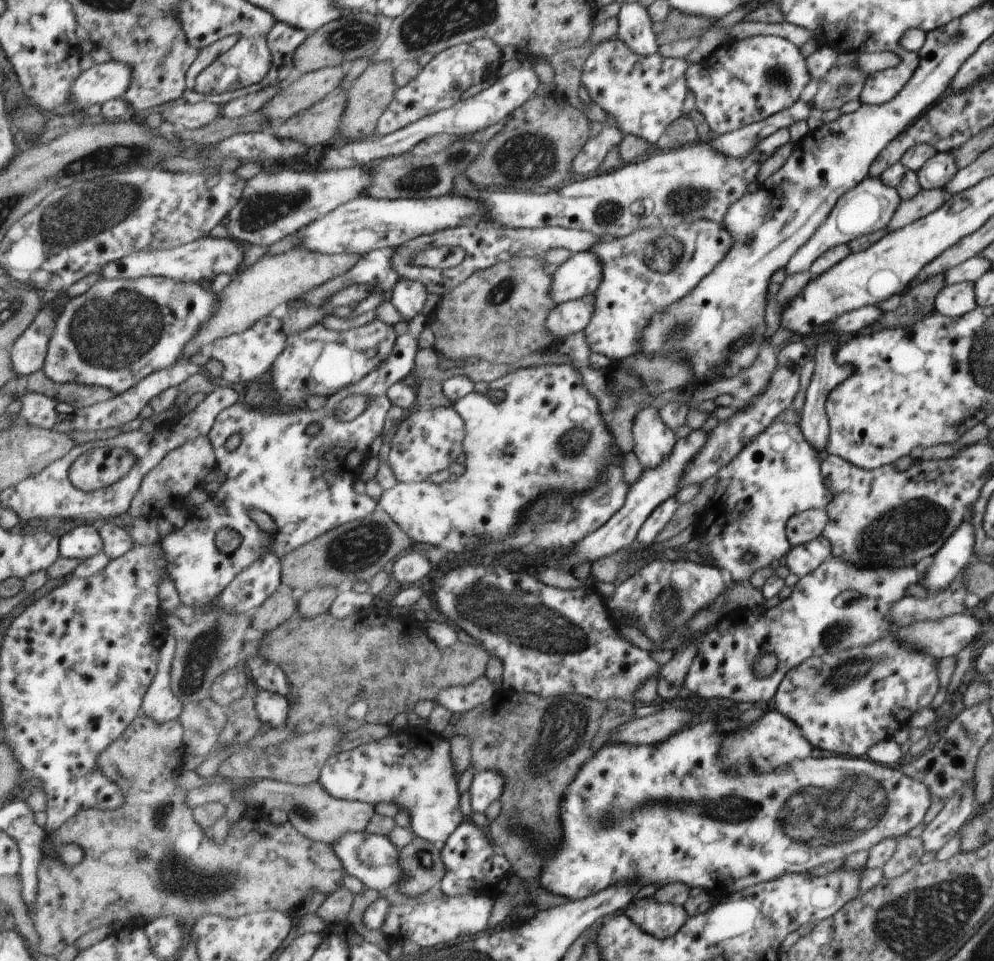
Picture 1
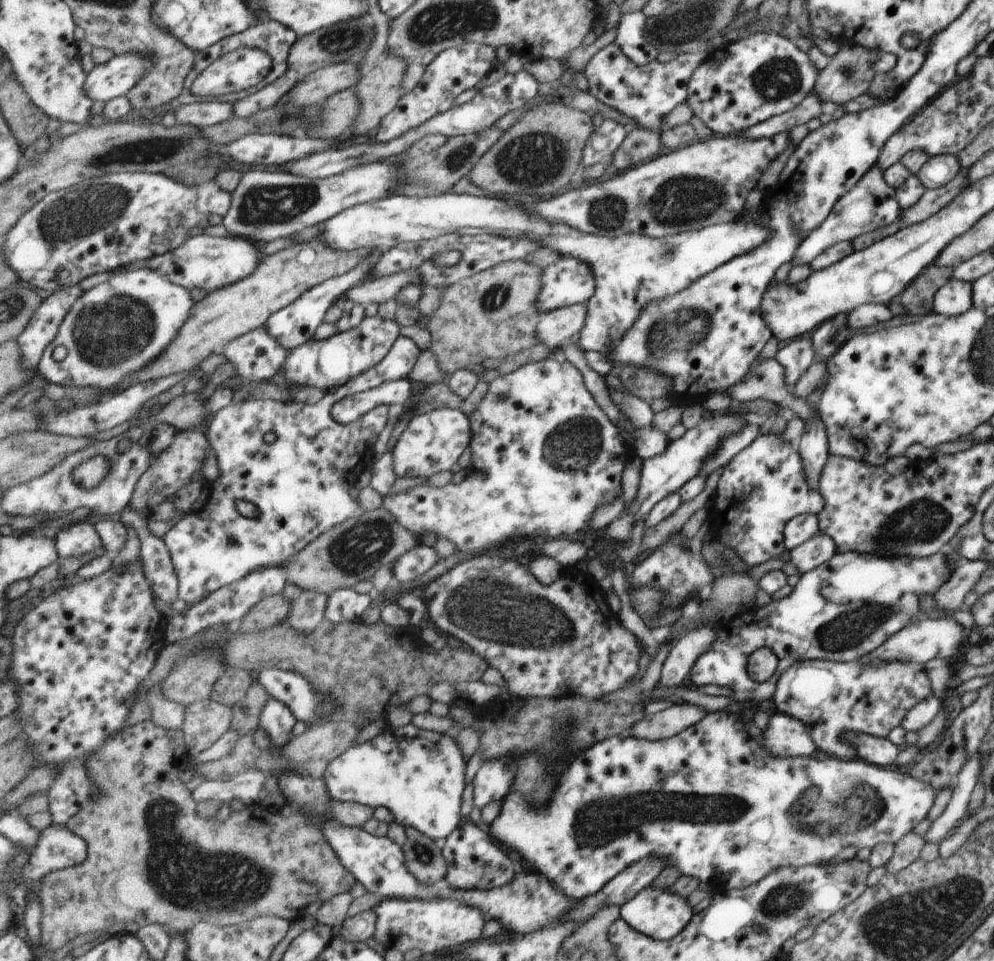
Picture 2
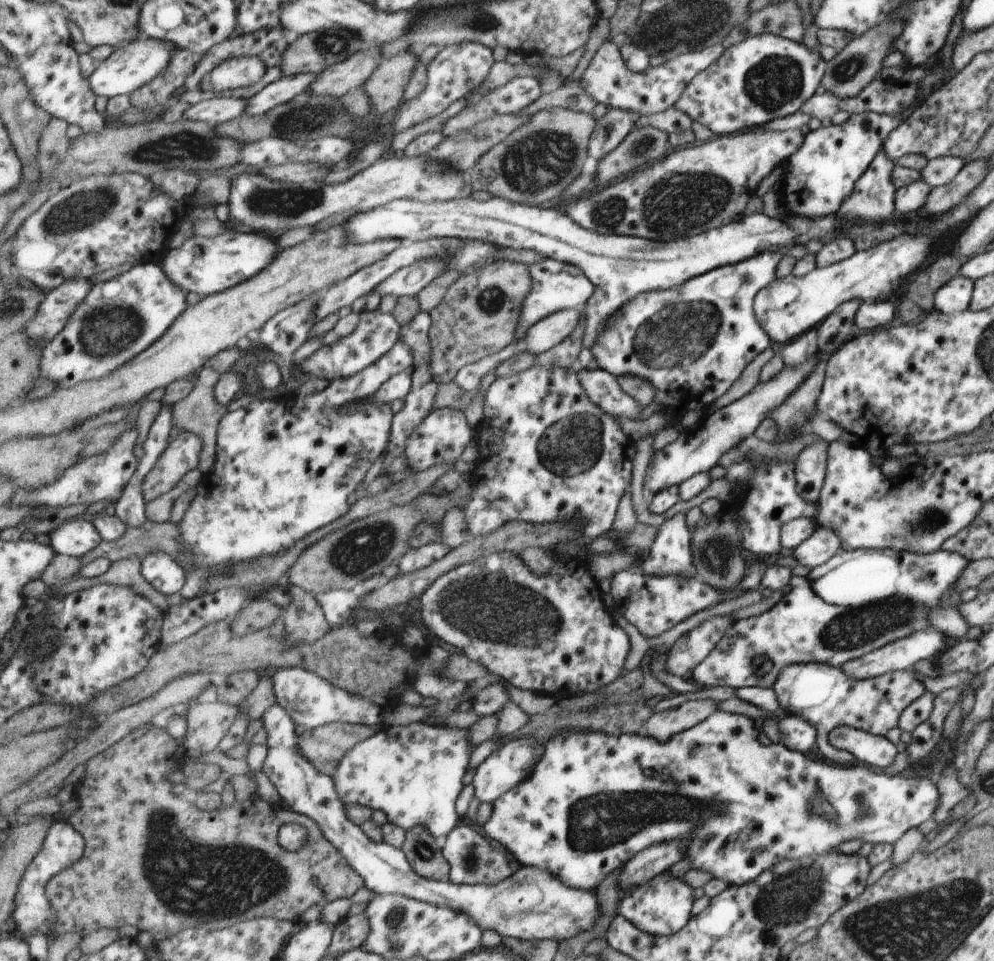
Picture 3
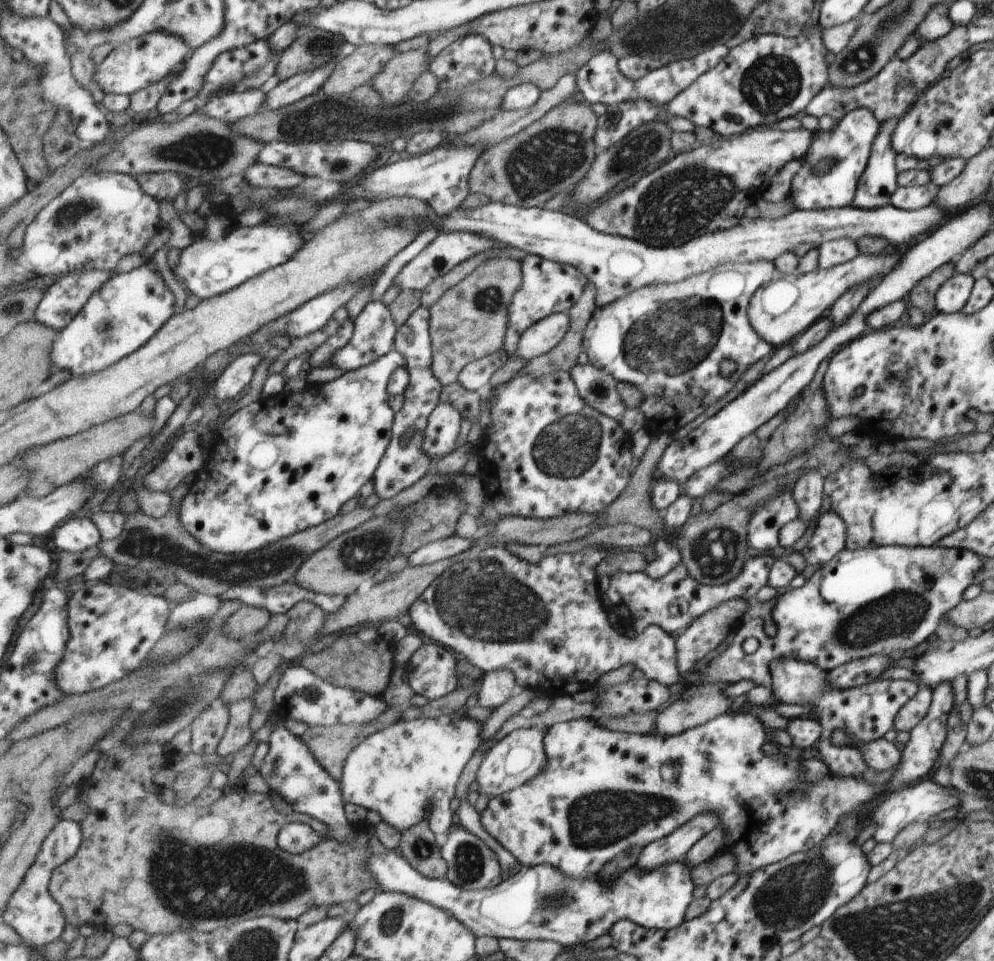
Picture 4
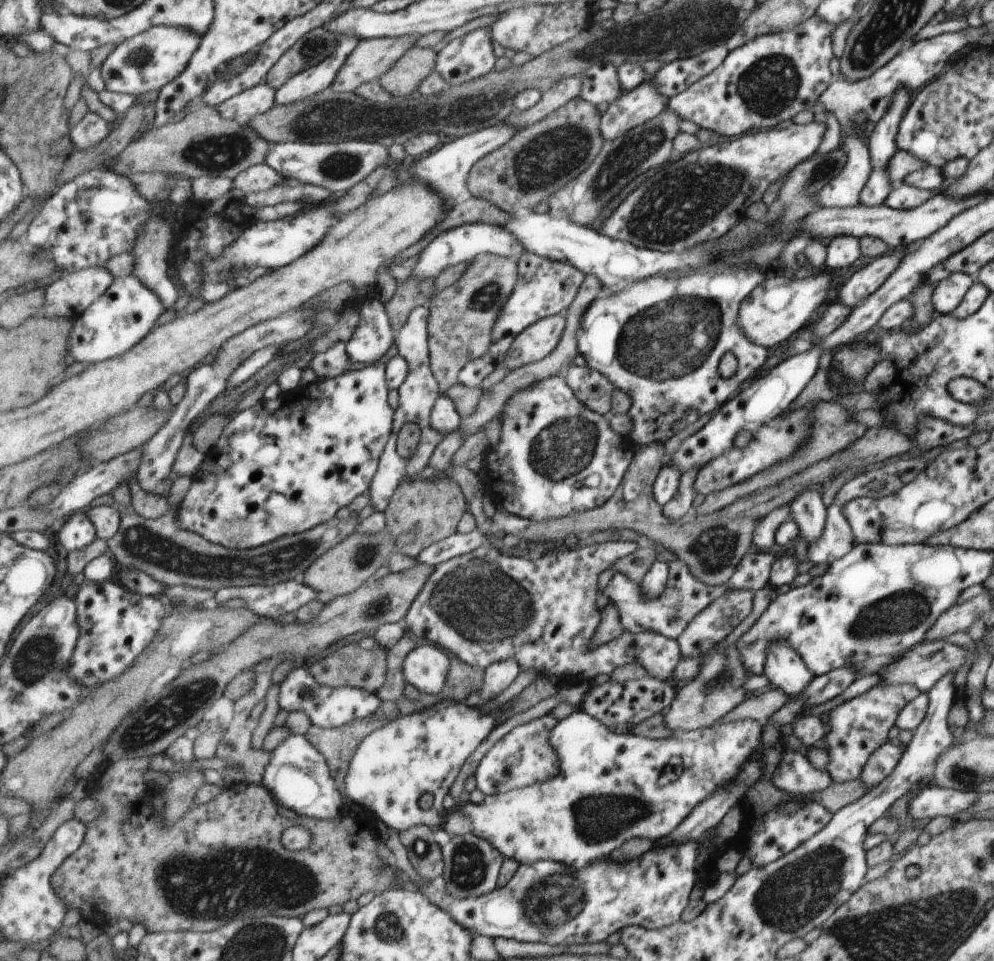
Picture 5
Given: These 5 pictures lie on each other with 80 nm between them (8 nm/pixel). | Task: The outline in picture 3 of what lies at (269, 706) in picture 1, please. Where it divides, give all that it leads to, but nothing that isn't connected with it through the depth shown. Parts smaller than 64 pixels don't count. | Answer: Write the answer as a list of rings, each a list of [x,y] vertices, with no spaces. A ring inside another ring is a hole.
[[[281,705],[272,706],[264,714],[262,720],[263,726],[268,733],[268,752],[262,766],[263,772],[265,772],[281,798],[288,803],[291,810],[310,816],[320,824],[320,827],[324,829],[327,840],[330,840],[347,857],[352,867],[363,876],[366,886],[371,890],[373,896],[400,894],[420,901],[427,901],[434,905],[439,904],[452,908],[457,912],[468,914],[483,930],[495,930],[503,938],[515,937],[524,941],[551,939],[559,942],[572,939],[575,935],[589,931],[593,928],[593,924],[597,924],[597,920],[600,919],[600,902],[596,899],[594,890],[588,891],[587,889],[570,887],[560,877],[556,877],[548,870],[537,867],[522,865],[507,880],[496,885],[462,885],[451,880],[445,882],[422,877],[411,866],[407,855],[400,848],[395,848],[384,842],[380,844],[371,842],[369,836],[359,828],[359,825],[347,816],[345,803],[339,796],[334,778],[325,772],[321,772],[314,762],[304,758],[299,746],[300,736],[295,732],[296,722]]]

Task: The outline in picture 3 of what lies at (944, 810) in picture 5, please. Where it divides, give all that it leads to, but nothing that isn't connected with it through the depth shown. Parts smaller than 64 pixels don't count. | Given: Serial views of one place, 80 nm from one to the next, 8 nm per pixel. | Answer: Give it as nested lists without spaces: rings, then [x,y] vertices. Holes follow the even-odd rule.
[[[717,709],[707,719],[702,720],[695,726],[681,731],[666,741],[656,741],[653,737],[645,734],[625,733],[619,735],[606,735],[599,731],[574,731],[573,729],[563,729],[550,739],[546,740],[543,746],[543,753],[540,761],[536,764],[533,772],[527,780],[519,786],[506,792],[501,798],[492,802],[492,813],[485,822],[485,834],[496,844],[502,845],[509,853],[522,865],[537,867],[548,870],[556,877],[560,877],[566,885],[576,889],[587,889],[593,891],[601,882],[605,875],[611,874],[617,867],[623,866],[625,862],[631,860],[633,856],[657,843],[668,842],[668,840],[687,840],[685,858],[690,862],[690,868],[709,872],[714,878],[721,878],[729,885],[740,885],[751,883],[757,876],[767,871],[769,867],[775,866],[785,859],[808,858],[811,855],[823,855],[824,852],[832,851],[841,842],[855,840],[859,838],[863,843],[869,844],[890,844],[899,839],[911,826],[917,826],[925,822],[935,806],[937,806],[937,790],[933,783],[927,778],[903,778],[903,776],[887,776],[881,770],[869,770],[861,764],[855,765],[835,765],[833,762],[813,762],[805,758],[803,754],[783,748],[781,744],[771,744],[771,746],[761,746],[757,742],[759,729],[753,725],[753,720],[740,715],[731,714]],[[787,774],[795,776],[797,782],[787,782]],[[709,836],[709,840],[705,840]]]

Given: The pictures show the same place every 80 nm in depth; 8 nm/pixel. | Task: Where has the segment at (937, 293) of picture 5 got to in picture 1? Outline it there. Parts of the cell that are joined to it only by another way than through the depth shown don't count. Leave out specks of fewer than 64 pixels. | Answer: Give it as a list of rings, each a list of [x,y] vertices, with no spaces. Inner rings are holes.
[[[967,279],[944,285],[936,296],[936,309],[946,317],[955,318],[976,307],[975,284]]]

